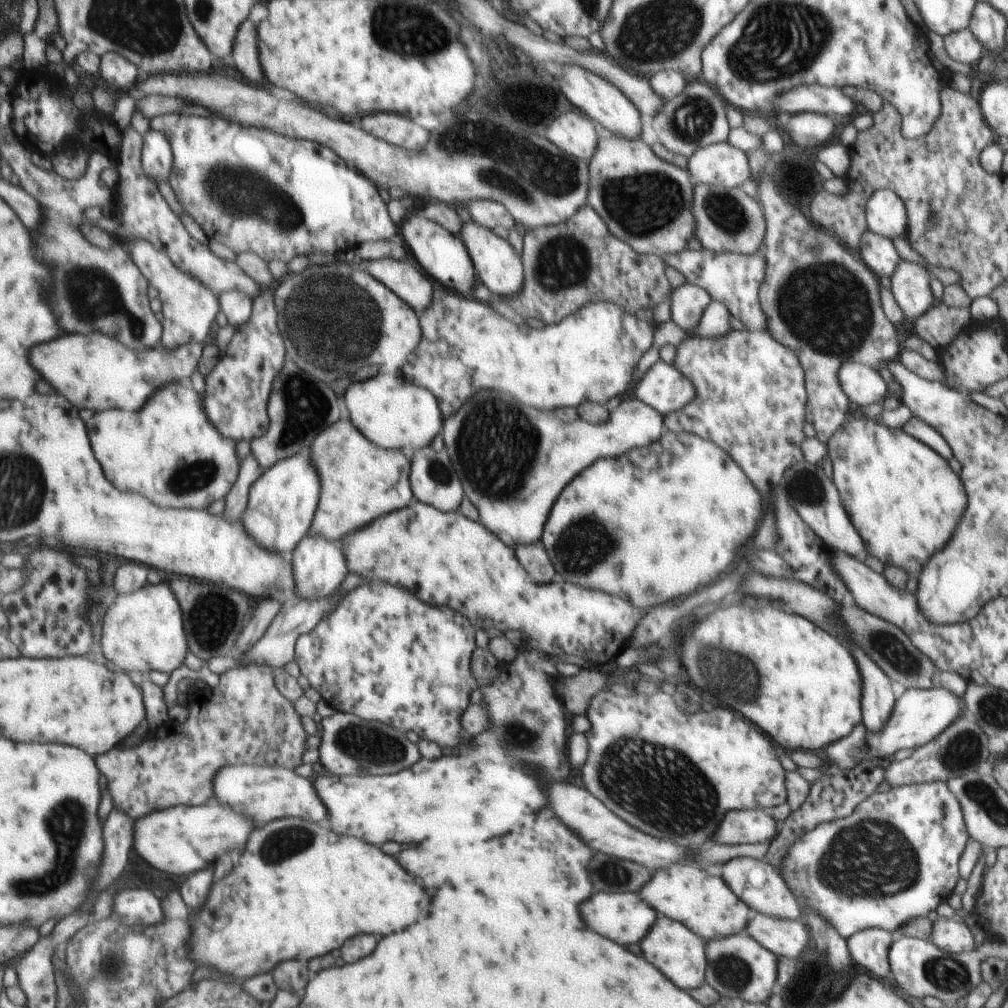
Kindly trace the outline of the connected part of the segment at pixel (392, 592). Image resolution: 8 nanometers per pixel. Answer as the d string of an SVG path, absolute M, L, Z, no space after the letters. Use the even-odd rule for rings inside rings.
M361 584L339 600L334 612L326 615L310 632L297 638L293 660L300 667L301 674L308 678L311 687L319 692L320 696L337 711L351 712L362 720L380 720L396 730L404 730L404 732L412 730L421 739L435 742L441 748L450 748L451 750L462 742L468 742L468 738L464 738L464 729L460 722L462 714L465 713L464 710L470 704L470 692L478 687L471 671L472 655L477 648L474 635L475 630L472 630L472 624L464 616L460 616L458 612L424 604L412 592L398 588L398 586L388 586L388 584L368 584L366 586L366 584Z

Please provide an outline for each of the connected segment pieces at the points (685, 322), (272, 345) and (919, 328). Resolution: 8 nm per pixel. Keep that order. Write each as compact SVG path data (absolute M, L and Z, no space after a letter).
M686 282L671 292L671 319L682 330L691 332L698 326L704 309L712 301L706 289Z
M262 288L254 297L253 316L249 322L236 327L227 346L226 354L218 356L211 364L209 371L205 371L205 389L200 395L204 398L204 408L208 418L214 426L233 441L248 440L261 437L269 427L267 400L271 393L271 386L275 374L282 368L286 360L284 340L278 328L278 313L273 292Z
M936 301L928 312L914 320L914 332L917 332L919 337L925 336L925 338L928 338L928 342L932 344L933 348L944 348L957 337L956 333L964 330L970 322L969 308L948 308L944 303Z

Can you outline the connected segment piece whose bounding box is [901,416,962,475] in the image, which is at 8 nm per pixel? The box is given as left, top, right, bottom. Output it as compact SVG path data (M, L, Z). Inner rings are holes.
M912 416L901 429L916 440L922 441L926 446L933 448L934 452L937 452L948 461L948 465L950 465L956 475L960 475L962 469L960 462L956 460L950 445L935 428L916 418L916 416Z

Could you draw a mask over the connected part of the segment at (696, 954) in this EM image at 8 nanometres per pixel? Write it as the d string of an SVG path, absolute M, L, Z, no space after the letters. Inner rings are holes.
M660 915L640 941L640 950L644 958L654 964L672 984L688 992L704 983L707 963L705 944L706 941L680 922Z

